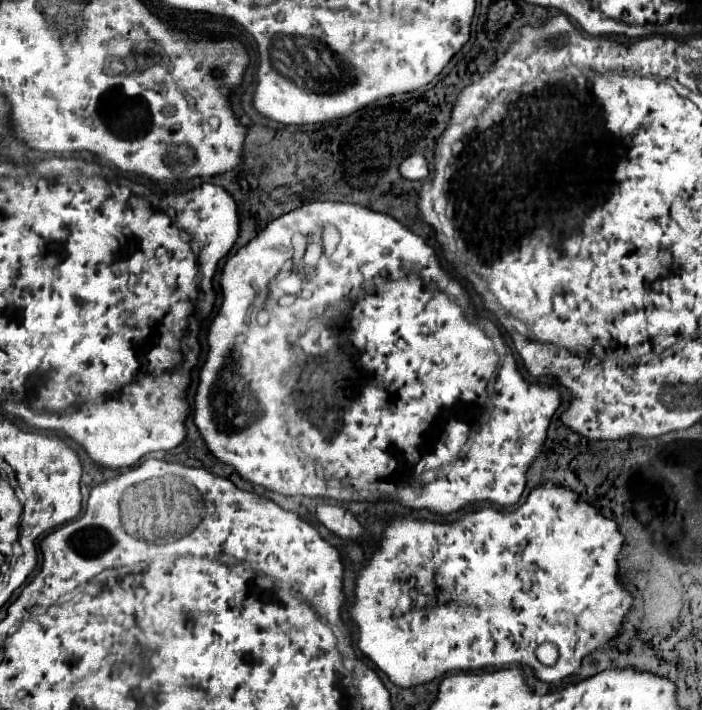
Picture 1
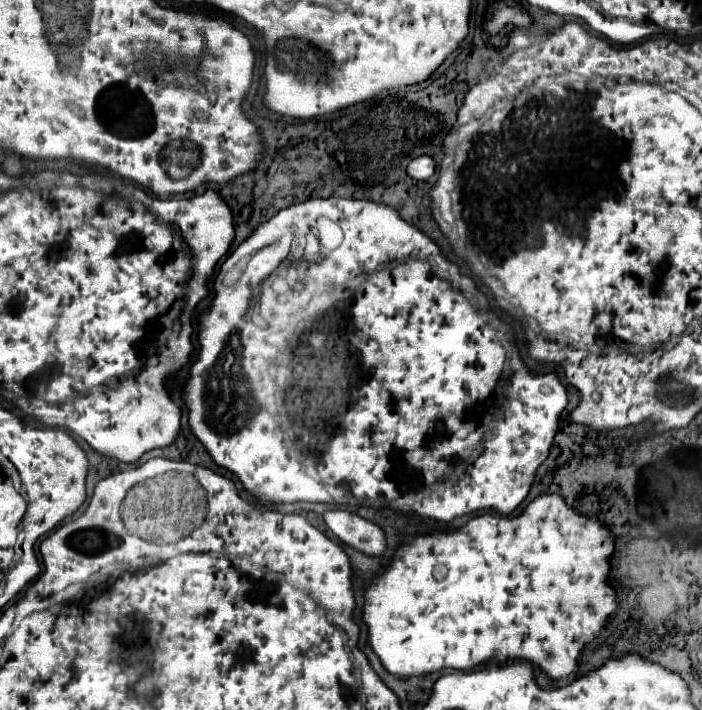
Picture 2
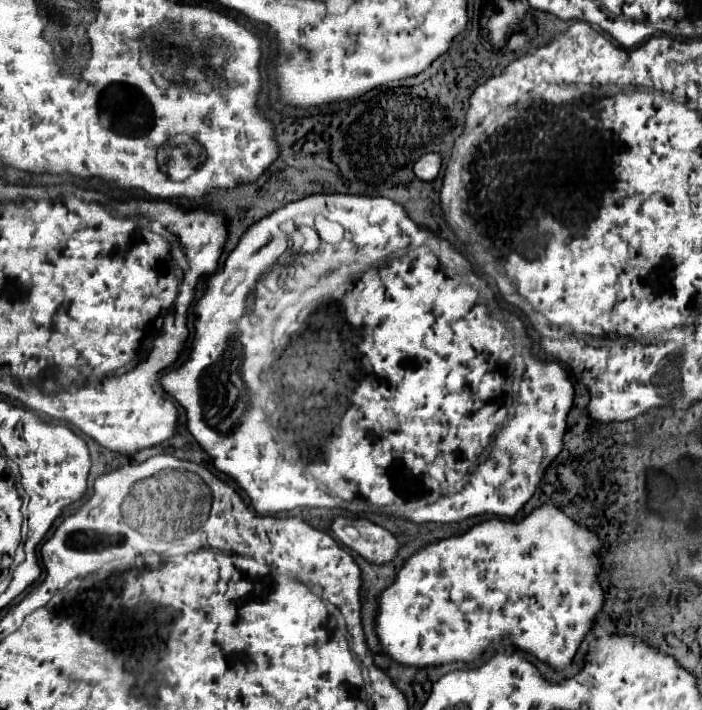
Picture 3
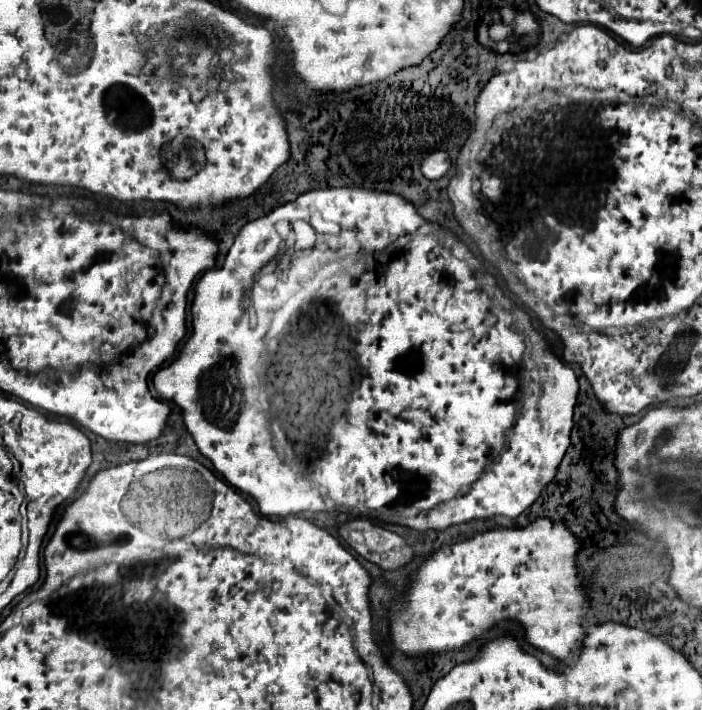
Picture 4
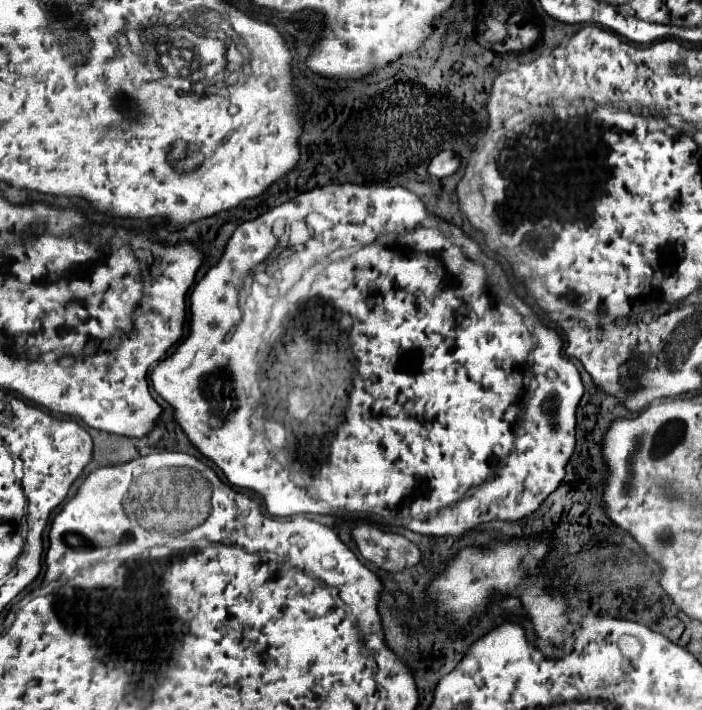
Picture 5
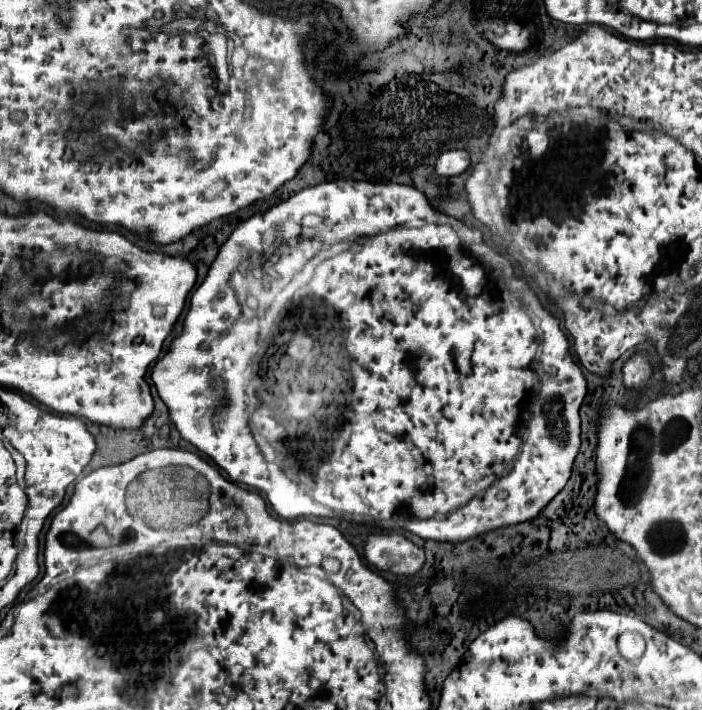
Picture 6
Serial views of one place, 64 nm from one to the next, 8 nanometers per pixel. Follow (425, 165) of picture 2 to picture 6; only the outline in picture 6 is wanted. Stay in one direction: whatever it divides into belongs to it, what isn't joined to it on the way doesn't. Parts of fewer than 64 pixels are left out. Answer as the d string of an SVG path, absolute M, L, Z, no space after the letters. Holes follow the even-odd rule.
M448 150L438 156L434 168L438 176L456 176L470 166L470 156L464 150Z

